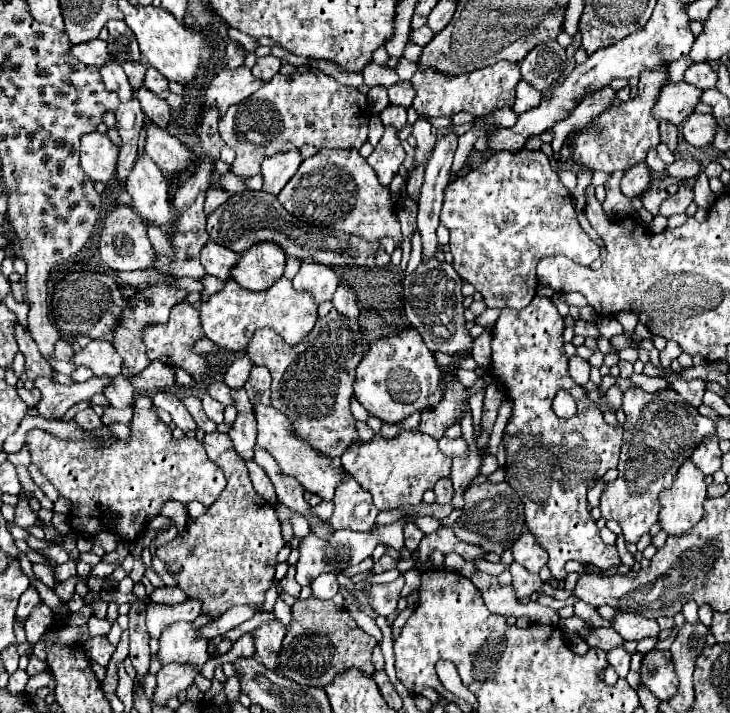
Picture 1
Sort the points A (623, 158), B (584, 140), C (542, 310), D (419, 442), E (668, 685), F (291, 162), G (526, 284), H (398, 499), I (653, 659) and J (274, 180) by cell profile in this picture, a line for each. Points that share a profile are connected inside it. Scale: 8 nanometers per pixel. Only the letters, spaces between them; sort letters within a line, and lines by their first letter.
A B
C
D H
E I
F J
G

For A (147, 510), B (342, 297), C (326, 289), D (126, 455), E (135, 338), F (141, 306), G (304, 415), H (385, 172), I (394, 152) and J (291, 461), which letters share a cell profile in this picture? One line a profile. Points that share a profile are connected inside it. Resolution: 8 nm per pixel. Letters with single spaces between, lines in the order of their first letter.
A D
B
C
E F
G
H I
J

